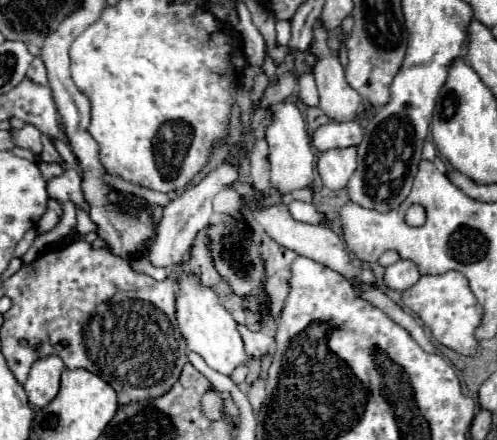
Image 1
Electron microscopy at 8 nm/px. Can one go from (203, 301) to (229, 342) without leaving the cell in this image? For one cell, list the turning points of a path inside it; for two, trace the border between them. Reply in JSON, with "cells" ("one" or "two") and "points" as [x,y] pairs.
{"cells":"one","points":[[209,324]]}

